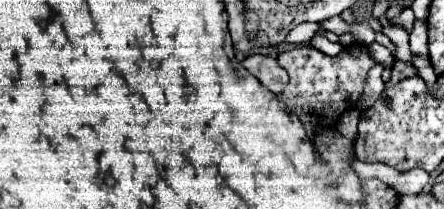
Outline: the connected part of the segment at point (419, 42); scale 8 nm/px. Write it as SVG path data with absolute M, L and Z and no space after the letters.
M420 20L414 22L414 30L410 32L410 50L414 56L428 58L428 28Z

